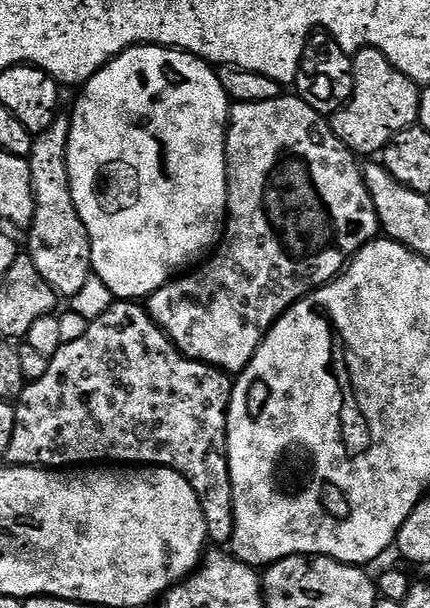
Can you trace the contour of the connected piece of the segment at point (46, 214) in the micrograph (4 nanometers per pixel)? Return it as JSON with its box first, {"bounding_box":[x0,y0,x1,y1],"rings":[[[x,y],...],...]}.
{"bounding_box":[28,116,92,299],"rings":[[[60,116],[44,133],[37,135],[30,153],[34,199],[36,200],[36,216],[34,223],[28,228],[30,247],[28,253],[36,268],[40,268],[40,276],[52,284],[52,288],[63,299],[73,298],[80,288],[84,288],[84,280],[92,276],[92,248],[90,237],[76,212],[76,204],[72,200],[72,188],[68,176],[68,140],[70,139],[69,117]]]}

